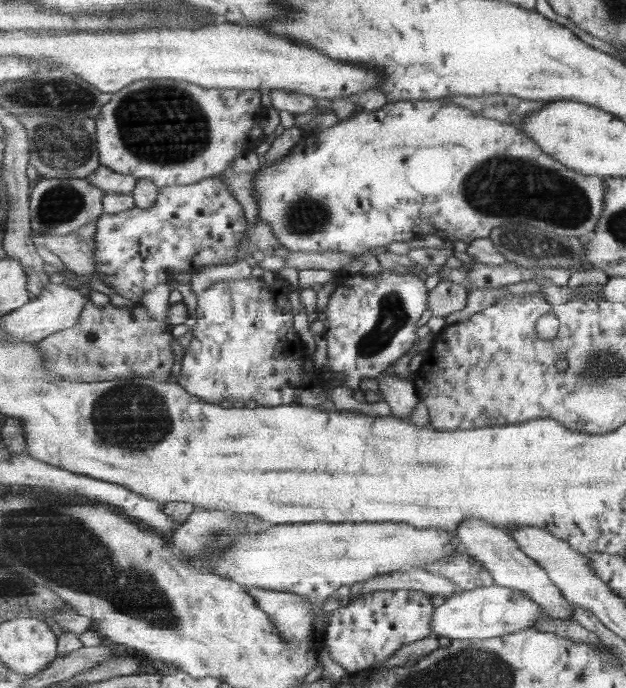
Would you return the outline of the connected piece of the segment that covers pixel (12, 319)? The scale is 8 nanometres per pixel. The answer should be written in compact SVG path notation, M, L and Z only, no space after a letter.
M49 283L35 300L29 301L29 304L18 308L17 311L5 315L1 328L8 333L8 339L12 341L40 343L52 334L77 327L85 307L88 306L88 300L89 295L85 295L71 286L63 283Z

